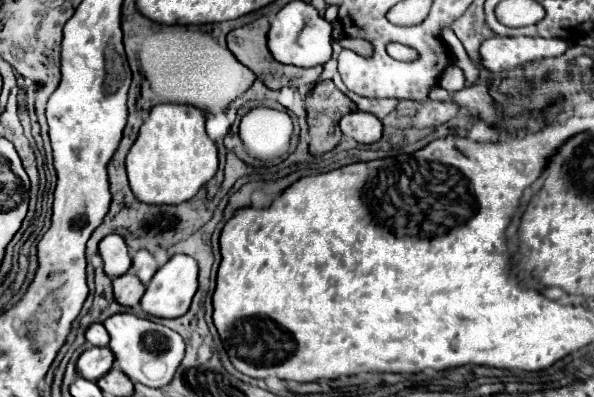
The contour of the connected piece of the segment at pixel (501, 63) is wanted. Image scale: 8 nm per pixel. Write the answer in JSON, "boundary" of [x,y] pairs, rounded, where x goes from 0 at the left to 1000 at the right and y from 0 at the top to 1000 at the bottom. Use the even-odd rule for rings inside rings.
{"boundary":[[[828,91],[811,106],[808,141],[816,174],[845,181],[886,161],[892,151],[936,146],[946,139],[958,113],[958,106],[943,96]]]}

